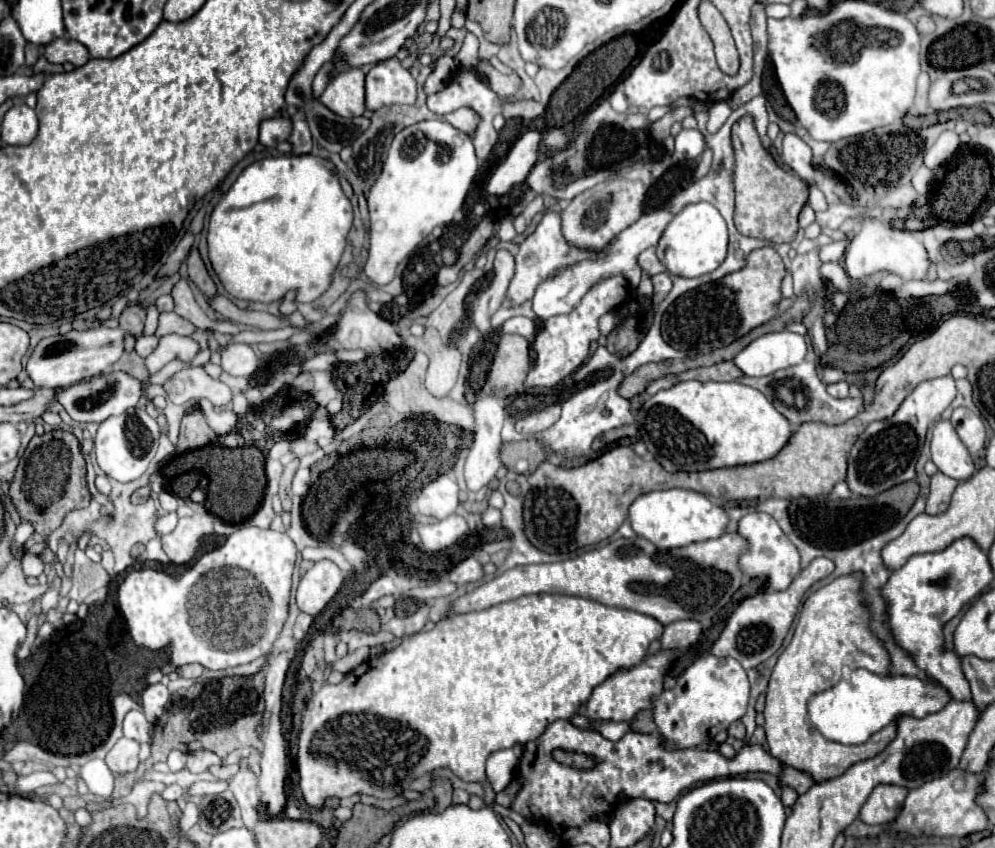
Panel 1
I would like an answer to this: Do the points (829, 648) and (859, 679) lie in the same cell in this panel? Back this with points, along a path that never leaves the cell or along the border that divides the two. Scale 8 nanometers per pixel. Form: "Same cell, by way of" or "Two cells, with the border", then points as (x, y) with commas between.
Two cells, with the border (848, 672), (859, 669), (866, 669), (870, 672), (873, 672), (874, 674), (879, 674), (885, 677), (891, 676), (892, 674)

